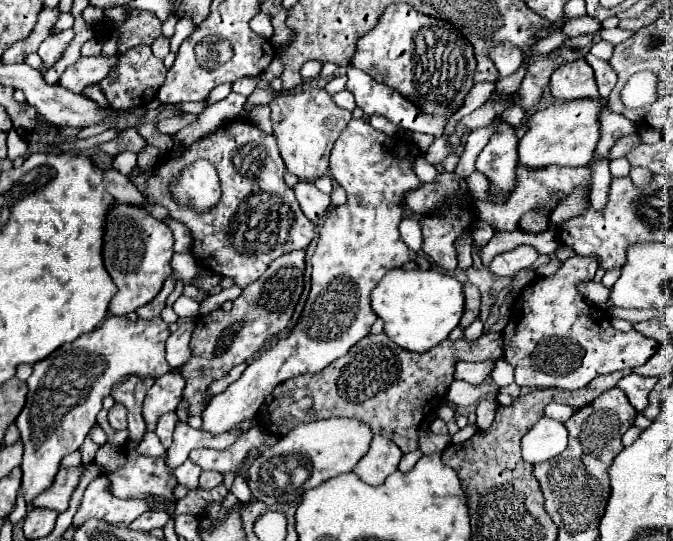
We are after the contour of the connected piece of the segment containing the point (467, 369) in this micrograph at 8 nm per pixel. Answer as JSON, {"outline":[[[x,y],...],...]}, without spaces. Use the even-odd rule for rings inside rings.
{"outline":[[[460,362],[456,364],[456,380],[464,380],[468,384],[482,384],[494,368],[494,362]]]}

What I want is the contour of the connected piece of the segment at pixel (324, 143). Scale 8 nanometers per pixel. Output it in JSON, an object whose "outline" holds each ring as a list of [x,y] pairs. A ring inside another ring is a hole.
{"outline":[[[320,88],[302,90],[298,94],[280,94],[270,102],[272,110],[272,134],[278,142],[280,156],[286,164],[286,170],[300,180],[314,182],[316,178],[324,176],[328,170],[328,158],[332,152],[334,142],[338,140],[340,132],[348,126],[352,114],[348,110],[338,108],[332,102],[332,96]]]}

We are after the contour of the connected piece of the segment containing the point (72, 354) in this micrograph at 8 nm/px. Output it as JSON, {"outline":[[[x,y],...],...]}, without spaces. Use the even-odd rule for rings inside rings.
{"outline":[[[110,316],[102,322],[102,326],[94,328],[92,332],[76,338],[72,344],[60,346],[52,356],[36,362],[32,368],[32,376],[26,380],[28,384],[28,396],[26,404],[16,418],[16,426],[22,434],[24,442],[24,462],[22,462],[22,486],[20,494],[24,496],[26,504],[32,506],[32,500],[44,492],[44,488],[52,486],[52,480],[56,472],[60,470],[60,462],[66,454],[74,452],[76,448],[82,446],[86,434],[90,428],[96,424],[96,414],[102,410],[102,400],[104,396],[110,396],[112,388],[120,384],[122,380],[128,380],[128,376],[140,376],[140,378],[158,378],[166,372],[170,372],[172,367],[164,358],[164,344],[170,336],[168,324],[162,322],[162,318],[152,318],[152,320],[128,320],[126,316]]]}

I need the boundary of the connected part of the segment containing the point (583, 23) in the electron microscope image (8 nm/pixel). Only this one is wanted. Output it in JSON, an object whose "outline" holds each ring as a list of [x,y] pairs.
{"outline":[[[584,16],[584,18],[574,18],[574,20],[570,20],[566,26],[564,26],[564,34],[568,36],[568,38],[576,38],[576,36],[580,36],[580,34],[586,34],[586,32],[598,32],[600,30],[600,26],[590,18],[590,16]]]}

